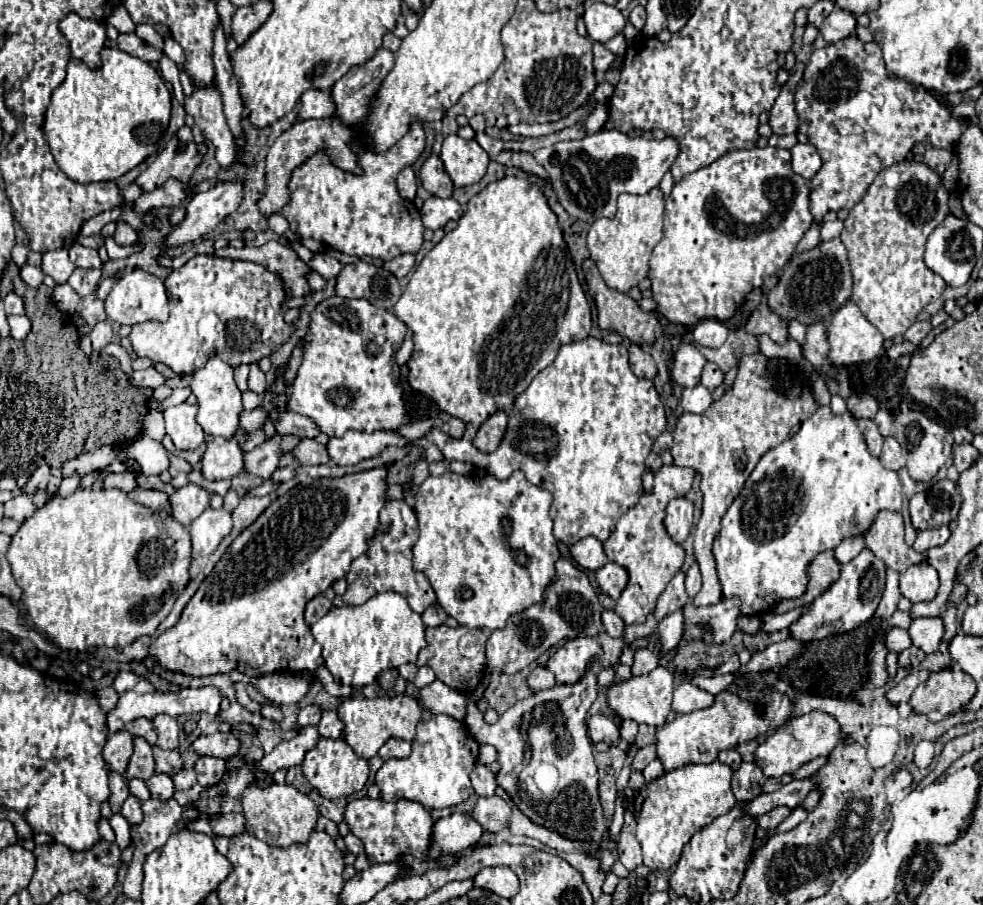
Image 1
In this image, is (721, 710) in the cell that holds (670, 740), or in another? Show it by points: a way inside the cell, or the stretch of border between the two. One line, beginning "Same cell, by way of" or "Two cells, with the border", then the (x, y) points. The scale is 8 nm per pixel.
Same cell, by way of (693, 721)

